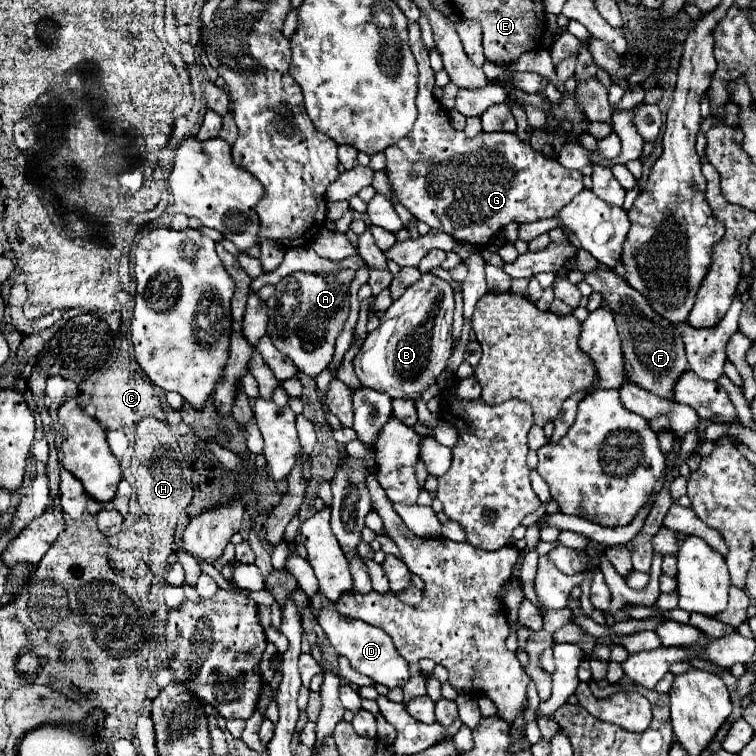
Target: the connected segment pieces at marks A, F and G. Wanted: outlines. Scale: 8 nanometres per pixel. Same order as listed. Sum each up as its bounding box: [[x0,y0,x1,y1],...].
[[266,268,354,378],[586,268,688,400],[384,22,584,246]]

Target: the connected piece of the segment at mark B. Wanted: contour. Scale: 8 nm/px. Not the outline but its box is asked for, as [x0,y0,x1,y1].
[354,274,454,398]

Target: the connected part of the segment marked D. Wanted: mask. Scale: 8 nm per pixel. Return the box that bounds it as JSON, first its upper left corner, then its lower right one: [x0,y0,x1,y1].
[318,610,410,688]

